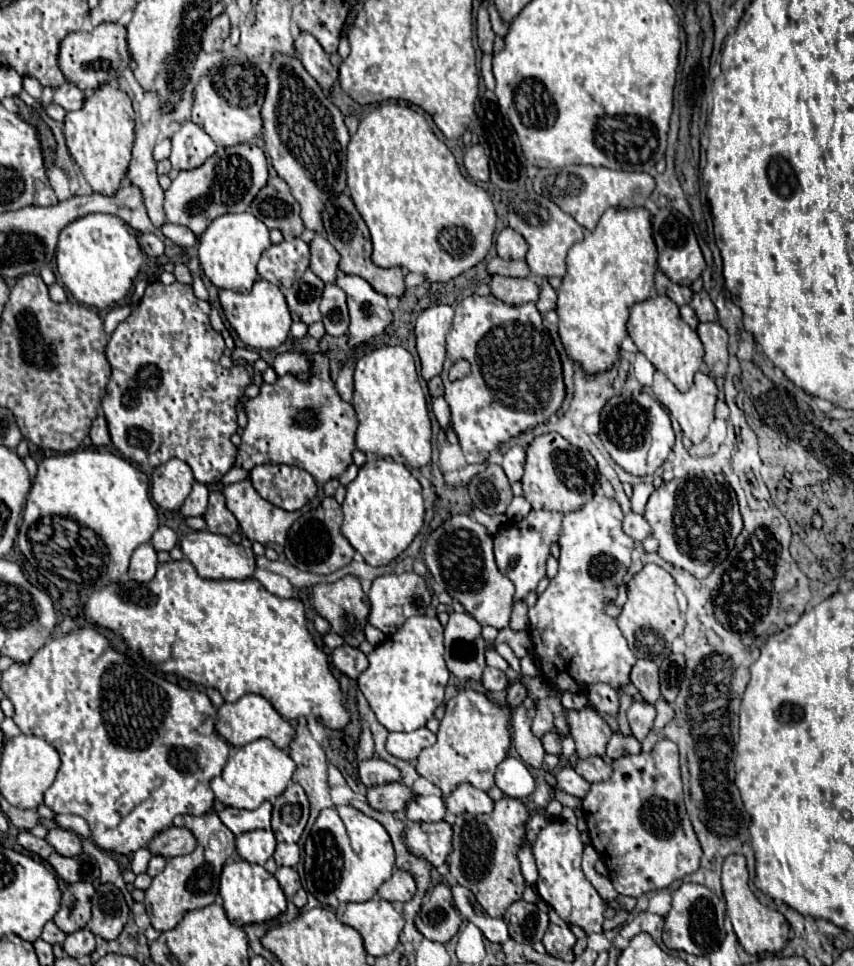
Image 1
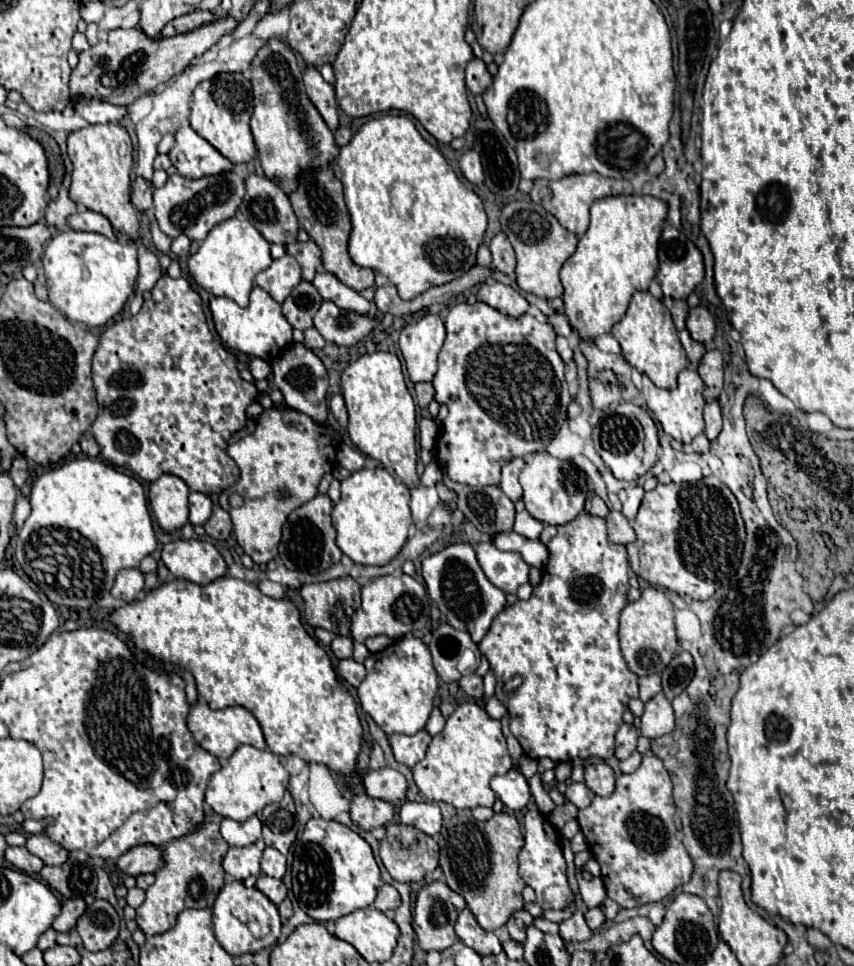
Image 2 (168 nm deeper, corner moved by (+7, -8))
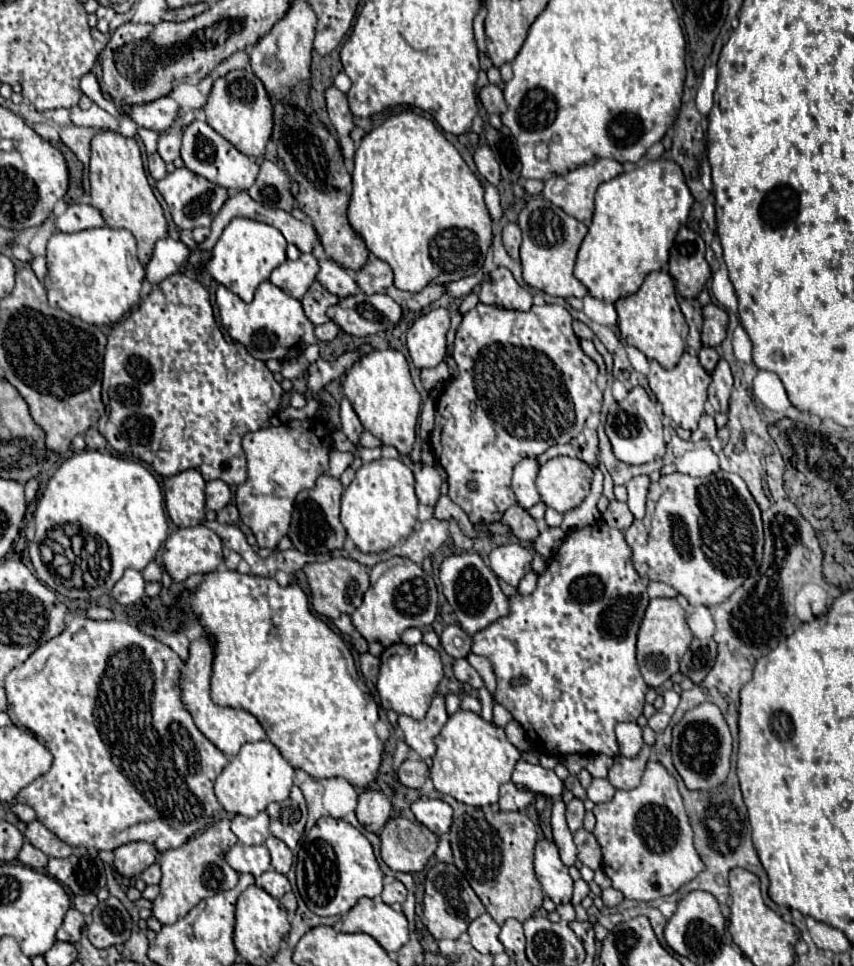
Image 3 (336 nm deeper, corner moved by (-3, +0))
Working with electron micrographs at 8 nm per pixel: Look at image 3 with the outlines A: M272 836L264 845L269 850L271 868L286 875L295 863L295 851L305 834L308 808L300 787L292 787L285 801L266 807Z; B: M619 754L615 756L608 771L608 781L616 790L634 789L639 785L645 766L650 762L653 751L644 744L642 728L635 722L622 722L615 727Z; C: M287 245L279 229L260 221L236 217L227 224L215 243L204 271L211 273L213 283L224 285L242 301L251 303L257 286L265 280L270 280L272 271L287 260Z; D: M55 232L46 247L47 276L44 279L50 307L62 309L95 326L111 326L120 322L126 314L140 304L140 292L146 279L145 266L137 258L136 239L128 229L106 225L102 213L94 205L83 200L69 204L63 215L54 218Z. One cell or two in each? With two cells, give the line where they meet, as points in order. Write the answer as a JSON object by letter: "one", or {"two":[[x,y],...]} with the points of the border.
{"A":{"two":[[272,836],[276,836],[294,851]]},"B":{"two":[[644,744],[633,757],[618,756]]},"C":"one","D":{"two":[[105,225],[85,228],[75,232],[56,232]]}}

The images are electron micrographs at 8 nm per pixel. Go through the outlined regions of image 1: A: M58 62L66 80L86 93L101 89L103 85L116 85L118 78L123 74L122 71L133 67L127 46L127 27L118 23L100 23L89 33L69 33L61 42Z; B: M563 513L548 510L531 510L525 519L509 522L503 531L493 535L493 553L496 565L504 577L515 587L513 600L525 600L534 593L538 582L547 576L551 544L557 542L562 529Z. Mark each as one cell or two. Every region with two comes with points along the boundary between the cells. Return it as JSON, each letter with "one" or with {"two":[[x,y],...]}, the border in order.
{"A":"one","B":"one"}

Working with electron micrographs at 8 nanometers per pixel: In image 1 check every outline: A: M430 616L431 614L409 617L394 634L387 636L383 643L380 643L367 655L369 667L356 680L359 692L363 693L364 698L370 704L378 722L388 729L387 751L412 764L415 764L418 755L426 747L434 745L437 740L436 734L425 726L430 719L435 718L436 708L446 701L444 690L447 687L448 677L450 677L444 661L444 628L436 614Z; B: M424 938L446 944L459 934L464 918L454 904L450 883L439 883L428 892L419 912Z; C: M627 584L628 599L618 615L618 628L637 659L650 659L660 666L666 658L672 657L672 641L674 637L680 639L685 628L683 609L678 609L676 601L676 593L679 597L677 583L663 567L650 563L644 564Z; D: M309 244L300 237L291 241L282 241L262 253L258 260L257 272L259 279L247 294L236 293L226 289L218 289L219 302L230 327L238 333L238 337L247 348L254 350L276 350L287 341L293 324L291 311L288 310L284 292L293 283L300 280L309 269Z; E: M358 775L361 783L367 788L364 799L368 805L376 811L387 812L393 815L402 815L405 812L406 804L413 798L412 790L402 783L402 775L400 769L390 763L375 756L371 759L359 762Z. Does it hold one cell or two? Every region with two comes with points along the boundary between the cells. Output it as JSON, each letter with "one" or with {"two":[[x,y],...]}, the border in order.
{"A":{"two":[[424,727],[421,726],[411,731],[389,732]]},"B":"one","C":"one","D":{"two":[[259,278],[261,277],[273,282],[283,293]]},"E":{"two":[[400,782],[388,782],[367,788]]}}

